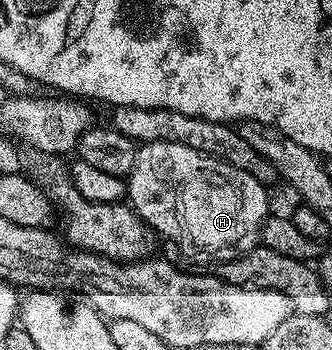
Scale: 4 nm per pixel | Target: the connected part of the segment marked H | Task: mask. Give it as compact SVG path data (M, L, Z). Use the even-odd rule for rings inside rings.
M179 142L141 144L127 177L128 203L154 233L169 236L174 232L183 247L198 248L216 262L239 260L244 253L258 247L261 226L271 212L265 192L268 192L266 185L251 178L251 174L235 170L235 166L227 166L227 162L219 162L207 154L199 154L199 150L190 150ZM169 208L173 211L174 228L169 225Z

